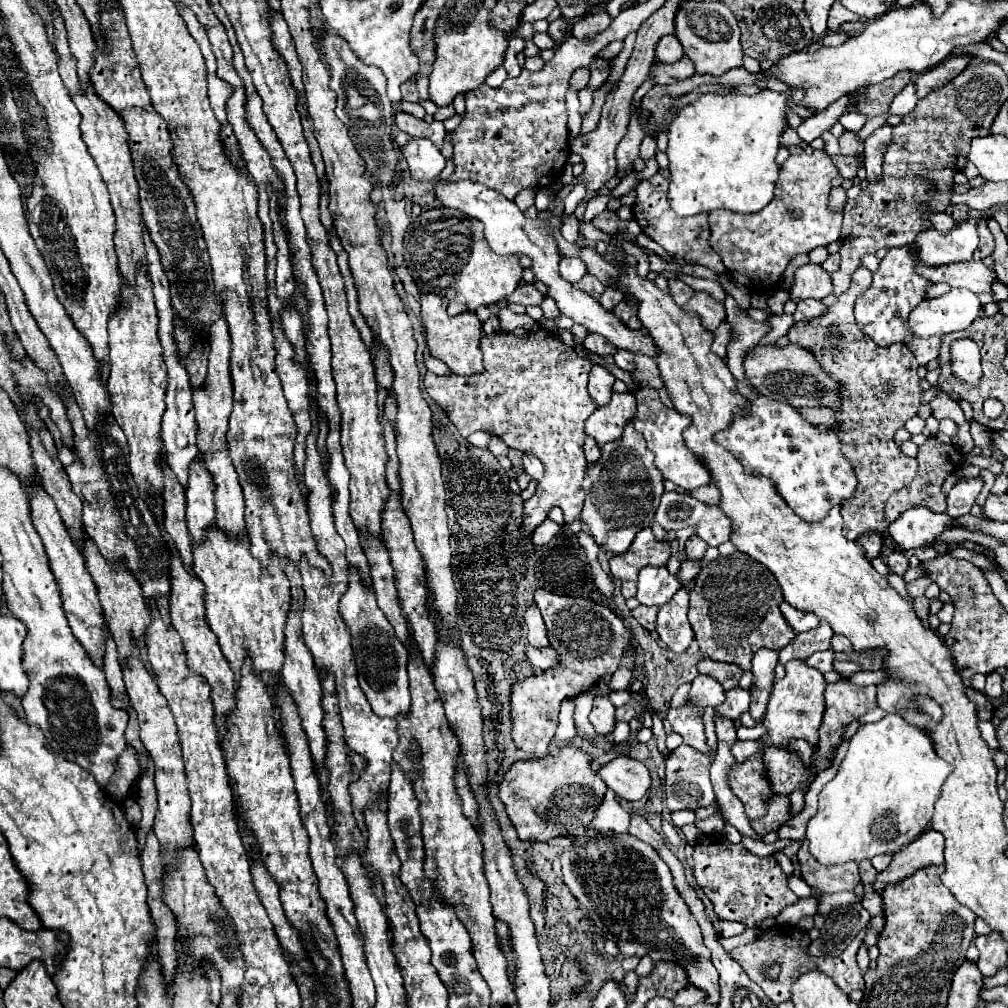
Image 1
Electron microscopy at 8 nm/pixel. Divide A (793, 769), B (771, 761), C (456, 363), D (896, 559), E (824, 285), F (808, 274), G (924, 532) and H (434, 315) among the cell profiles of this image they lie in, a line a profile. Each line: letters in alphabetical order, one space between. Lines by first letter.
A B
C H
D
E F
G

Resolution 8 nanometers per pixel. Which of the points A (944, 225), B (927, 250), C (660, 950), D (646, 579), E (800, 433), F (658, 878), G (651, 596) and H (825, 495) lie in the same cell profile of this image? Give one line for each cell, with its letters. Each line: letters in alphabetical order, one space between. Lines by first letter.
A
B
C F
D G
E H

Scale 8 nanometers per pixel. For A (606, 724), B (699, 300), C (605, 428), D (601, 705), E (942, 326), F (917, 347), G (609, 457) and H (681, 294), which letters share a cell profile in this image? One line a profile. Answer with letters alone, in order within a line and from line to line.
A D
B
C
E
F
G
H

